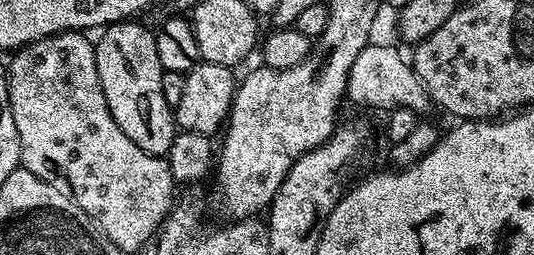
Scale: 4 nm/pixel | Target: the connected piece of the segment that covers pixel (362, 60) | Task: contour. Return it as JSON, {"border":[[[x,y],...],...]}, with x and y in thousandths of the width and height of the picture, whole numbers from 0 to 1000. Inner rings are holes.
{"border":[[[695,165],[665,227],[665,251],[654,278],[654,318],[646,341],[652,388],[669,408],[685,408],[691,424],[760,424],[783,447],[796,447],[807,424],[807,396],[792,322],[777,290],[772,247],[762,243],[728,173]]]}

